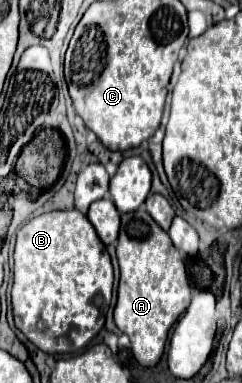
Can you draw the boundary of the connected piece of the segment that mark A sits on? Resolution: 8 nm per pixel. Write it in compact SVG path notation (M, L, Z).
M144 207L122 215L116 257L120 265L120 283L118 301L114 307L114 323L130 337L134 359L140 365L154 367L164 353L168 331L188 309L192 299L192 285L184 259L172 245L168 233L158 227Z

